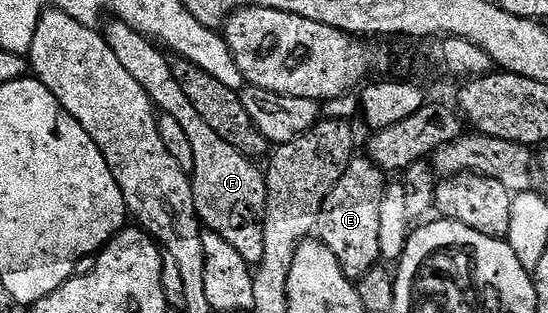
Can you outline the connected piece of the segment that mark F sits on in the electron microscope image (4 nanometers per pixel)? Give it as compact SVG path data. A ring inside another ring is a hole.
M110 21L104 27L106 43L116 53L116 58L132 78L148 93L154 102L155 108L161 114L176 117L176 122L184 129L188 141L192 145L194 170L189 172L192 185L194 208L205 230L214 231L244 261L251 265L262 262L264 257L264 220L266 217L266 177L257 167L257 162L251 161L247 156L241 155L224 137L219 137L214 130L204 122L204 117L196 113L196 105L180 89L180 81L170 68L170 59L164 54L159 44L141 35L127 23Z

